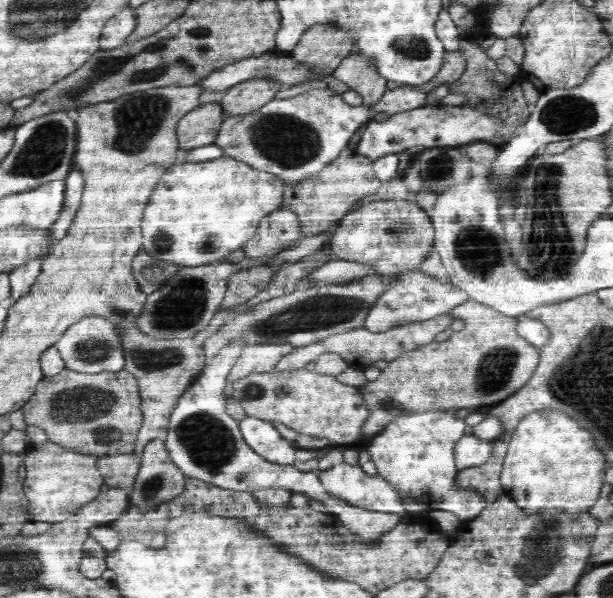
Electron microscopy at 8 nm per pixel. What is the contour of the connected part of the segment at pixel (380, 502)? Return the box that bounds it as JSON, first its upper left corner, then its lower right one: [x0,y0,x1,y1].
[318,461,407,519]

